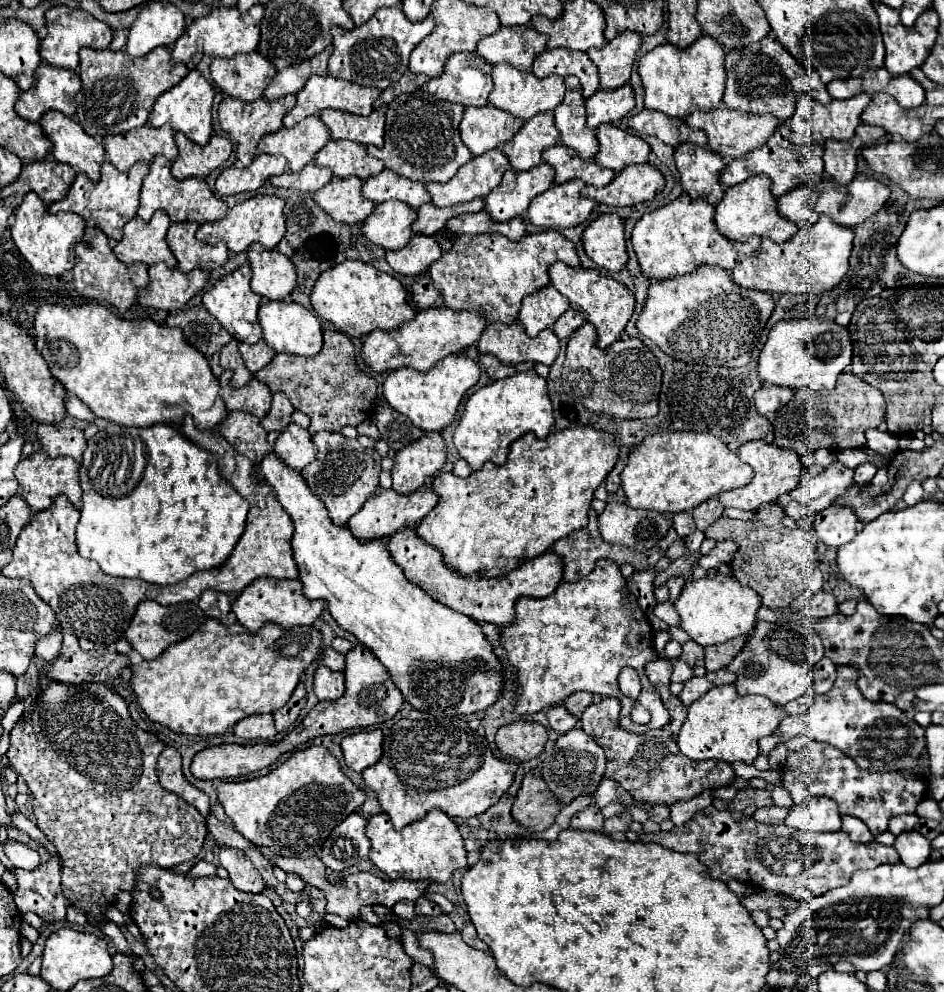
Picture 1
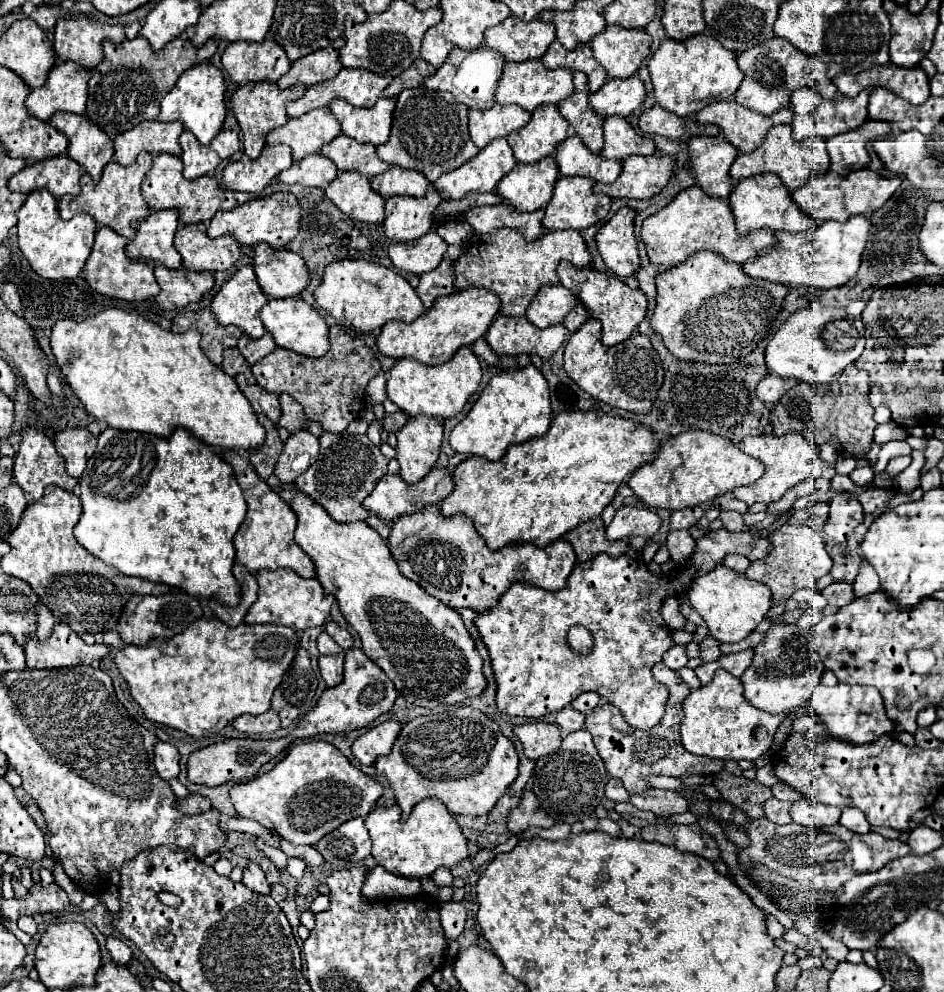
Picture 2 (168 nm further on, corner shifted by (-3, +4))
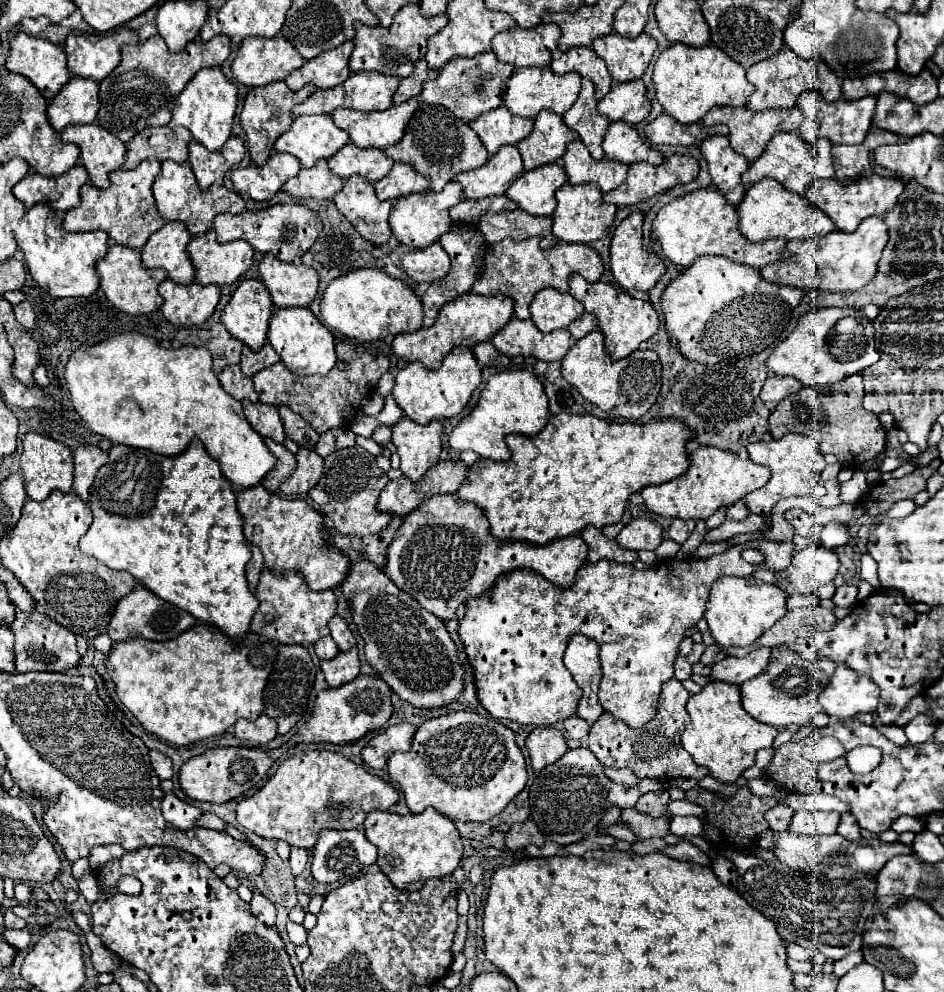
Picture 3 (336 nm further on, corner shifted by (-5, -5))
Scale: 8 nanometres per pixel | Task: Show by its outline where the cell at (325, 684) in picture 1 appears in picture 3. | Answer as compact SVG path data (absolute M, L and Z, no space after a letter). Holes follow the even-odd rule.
M355 647L349 651L341 651L335 659L321 661L321 669L329 687L339 687L343 683L353 681L359 675L359 667L361 663L359 663Z

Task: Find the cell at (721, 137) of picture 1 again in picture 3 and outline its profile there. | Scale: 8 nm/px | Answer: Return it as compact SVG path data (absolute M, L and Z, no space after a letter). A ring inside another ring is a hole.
M713 107L705 117L703 123L707 127L711 125L727 125L729 127L729 141L737 153L747 157L749 161L755 161L769 145L771 137L777 131L799 131L799 125L803 123L803 113L793 107L793 109L765 109L765 111L751 111L747 107Z

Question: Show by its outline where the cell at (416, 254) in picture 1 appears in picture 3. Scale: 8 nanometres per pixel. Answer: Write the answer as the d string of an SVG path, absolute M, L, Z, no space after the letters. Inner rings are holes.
M431 243L425 249L411 249L407 245L397 245L391 251L391 261L417 283L423 281L431 283L443 279L451 269L449 255L443 251L439 243Z

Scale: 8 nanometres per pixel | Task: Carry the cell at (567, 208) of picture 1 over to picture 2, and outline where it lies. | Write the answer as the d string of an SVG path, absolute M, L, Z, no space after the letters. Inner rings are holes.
M561 176L555 184L553 190L553 198L549 200L549 204L545 206L545 216L541 220L541 224L547 230L583 230L595 222L599 222L601 218L607 216L609 208L611 208L611 198L605 194L593 194L593 178L583 178L583 176Z

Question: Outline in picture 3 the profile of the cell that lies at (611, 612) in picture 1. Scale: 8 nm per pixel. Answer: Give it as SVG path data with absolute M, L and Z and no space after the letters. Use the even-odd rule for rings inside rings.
M755 539L707 559L669 559L659 561L653 569L643 571L637 571L633 565L619 565L611 561L585 563L577 571L575 583L569 589L561 589L549 583L545 577L537 575L531 569L515 569L511 573L505 573L495 581L495 585L491 587L493 591L485 591L479 597L467 599L465 615L459 619L459 639L467 653L469 665L473 667L477 699L489 711L489 715L499 719L531 723L539 727L565 721L575 713L583 691L563 665L563 653L571 635L585 635L593 637L599 645L599 661L603 671L599 685L599 703L607 713L613 713L629 727L643 727L657 713L655 705L661 685L673 677L673 661L677 657L685 629L695 627L695 623L705 613L705 601L713 581L723 575L749 577L759 569L783 571L791 565L793 549L793 541L779 543L771 539ZM749 547L761 551L765 563L751 565L743 561L741 553Z

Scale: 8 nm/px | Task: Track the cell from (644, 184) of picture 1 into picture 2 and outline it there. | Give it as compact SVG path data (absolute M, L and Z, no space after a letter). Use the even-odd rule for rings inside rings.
M629 156L623 162L623 170L613 184L595 184L593 194L607 194L609 198L653 198L673 176L673 156Z

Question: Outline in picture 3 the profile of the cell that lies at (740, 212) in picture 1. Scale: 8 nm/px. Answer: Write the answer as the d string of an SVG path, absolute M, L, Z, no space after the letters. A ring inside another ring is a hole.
M761 179L759 183L751 185L737 207L739 211L739 229L743 237L749 241L767 241L773 237L785 239L815 239L835 231L835 223L817 207L809 205L801 195L787 191L775 179Z

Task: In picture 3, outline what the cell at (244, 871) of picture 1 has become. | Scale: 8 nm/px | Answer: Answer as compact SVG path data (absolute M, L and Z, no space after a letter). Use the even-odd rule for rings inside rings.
M255 893L253 895L253 901L251 901L251 913L261 921L265 923L267 927L273 927L275 925L275 905L261 893Z

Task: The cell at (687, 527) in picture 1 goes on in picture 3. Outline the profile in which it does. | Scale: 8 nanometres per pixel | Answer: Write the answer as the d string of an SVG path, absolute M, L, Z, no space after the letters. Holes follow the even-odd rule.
M673 519L671 527L667 529L667 537L677 541L677 543L685 543L685 539L693 533L695 529L695 521L683 521L683 519Z

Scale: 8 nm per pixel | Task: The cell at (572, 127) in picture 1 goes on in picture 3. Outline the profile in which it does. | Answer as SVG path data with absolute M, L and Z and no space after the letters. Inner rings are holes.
M583 77L583 85L581 85L581 93L579 99L575 101L575 105L563 115L563 121L567 123L567 127L571 127L573 131L579 133L581 141L585 143L585 147L589 149L589 153L595 159L603 159L603 135L607 133L609 127L609 119L601 113L597 113L595 109L595 87L591 83L591 79Z

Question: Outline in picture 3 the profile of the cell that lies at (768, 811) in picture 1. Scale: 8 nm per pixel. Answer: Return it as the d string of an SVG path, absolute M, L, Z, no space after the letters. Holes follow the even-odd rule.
M777 803L775 807L771 807L767 813L765 813L765 819L769 821L769 827L773 831L787 831L789 827L789 819L795 811L791 807L787 807L785 803Z

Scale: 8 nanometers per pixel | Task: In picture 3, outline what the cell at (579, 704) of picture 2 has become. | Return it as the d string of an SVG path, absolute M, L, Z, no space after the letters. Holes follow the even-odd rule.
M581 635L571 637L571 645L565 651L565 667L573 673L576 683L583 689L577 715L581 719L587 719L589 725L593 725L603 715L603 707L599 705L598 699L601 666L597 653L597 643Z

